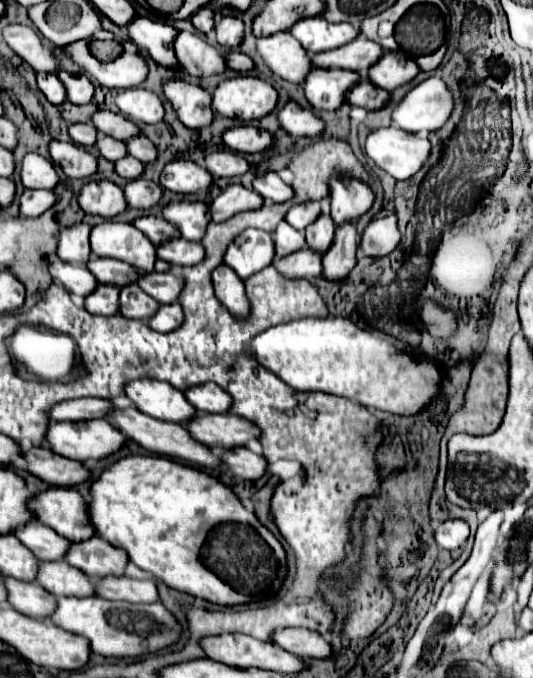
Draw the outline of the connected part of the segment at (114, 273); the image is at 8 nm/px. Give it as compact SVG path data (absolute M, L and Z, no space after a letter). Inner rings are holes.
M90 257L86 267L92 271L92 275L98 279L98 283L126 287L126 285L136 283L140 279L138 267L132 267L132 265L128 265L124 261L118 261L118 259Z

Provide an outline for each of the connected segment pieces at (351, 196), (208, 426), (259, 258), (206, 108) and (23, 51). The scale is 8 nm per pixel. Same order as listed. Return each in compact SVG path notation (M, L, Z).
M344 177L332 179L330 185L330 199L332 199L332 221L334 225L342 223L356 223L366 211L370 211L374 203L374 193L368 185Z
M200 413L186 427L196 441L212 449L234 449L250 439L260 439L260 429L244 417L234 417L234 413Z
M246 229L228 247L224 263L230 265L242 279L262 271L274 261L274 241L270 233L260 229Z
M172 79L164 83L164 95L178 113L178 119L190 129L208 127L216 117L210 95L198 85Z
M8 25L4 29L4 39L26 63L32 65L34 71L58 73L58 69L60 69L58 57L48 47L42 45L40 35L32 27Z

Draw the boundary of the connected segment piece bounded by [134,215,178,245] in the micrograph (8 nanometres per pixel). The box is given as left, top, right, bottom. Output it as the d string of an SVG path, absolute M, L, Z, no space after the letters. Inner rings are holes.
M156 215L136 219L134 227L138 227L156 245L160 245L160 241L168 241L168 237L178 237L176 225L168 225L164 217L156 217Z

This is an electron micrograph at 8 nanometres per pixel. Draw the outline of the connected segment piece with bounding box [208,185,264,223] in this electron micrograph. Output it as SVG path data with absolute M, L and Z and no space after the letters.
M230 185L226 191L222 191L208 207L208 215L212 221L228 221L228 217L234 217L236 213L260 209L264 199L250 189L244 189L242 185Z

